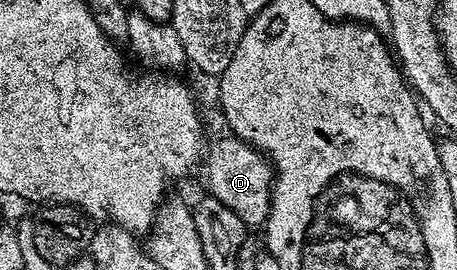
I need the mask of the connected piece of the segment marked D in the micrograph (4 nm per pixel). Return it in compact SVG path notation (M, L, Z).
M226 134L220 140L215 140L206 145L205 155L201 161L201 172L203 168L203 184L210 195L219 199L222 204L229 206L233 214L243 219L248 229L255 230L258 226L266 225L267 216L271 213L271 189L273 187L273 165L264 153L251 144L240 140L234 134Z

